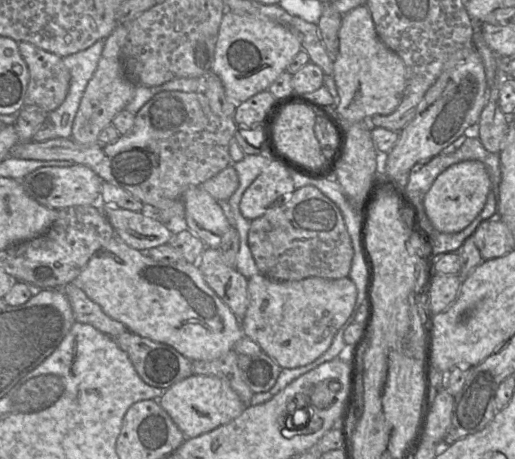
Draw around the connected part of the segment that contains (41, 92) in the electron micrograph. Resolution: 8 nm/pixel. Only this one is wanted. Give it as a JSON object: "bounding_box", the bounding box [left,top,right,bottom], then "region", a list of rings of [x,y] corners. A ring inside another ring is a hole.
{"bounding_box":[18,42,70,113],"region":[[[19,42],[18,47],[29,71],[25,104],[38,105],[48,113],[53,111],[69,89],[70,73],[63,58],[29,42]]]}

